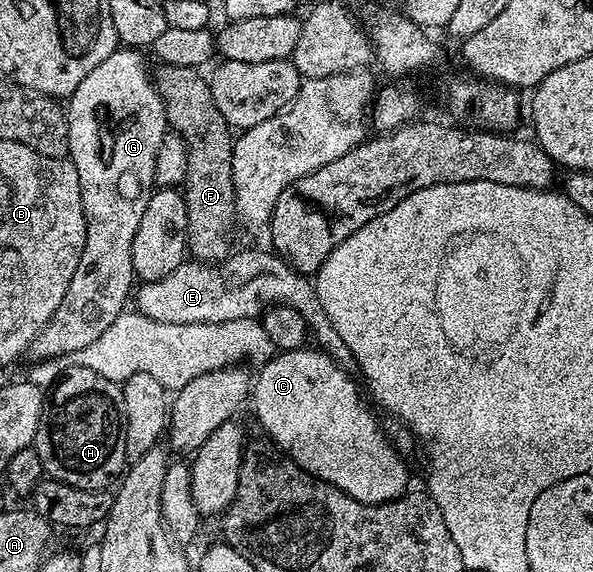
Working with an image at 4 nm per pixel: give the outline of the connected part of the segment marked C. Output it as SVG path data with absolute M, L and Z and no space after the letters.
M304 348L276 353L262 363L258 370L253 378L255 414L260 424L267 429L266 437L288 458L293 459L302 470L308 470L314 478L333 484L341 492L353 496L353 500L361 500L370 506L380 506L382 502L392 502L394 498L403 497L408 489L404 455L392 446L381 422L379 426L378 420L371 415L367 407L368 399L360 383L346 370L342 370L339 363L323 350Z

